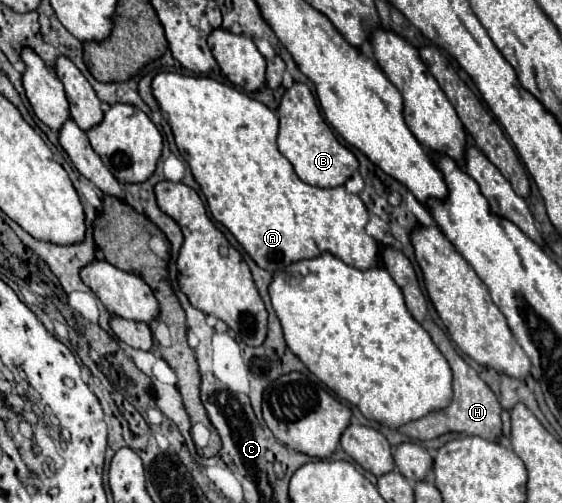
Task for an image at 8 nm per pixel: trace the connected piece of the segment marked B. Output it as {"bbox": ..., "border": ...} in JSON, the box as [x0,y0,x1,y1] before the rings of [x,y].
{"bbox":[277,83,357,187],"border":[[[295,83],[291,89],[285,91],[277,109],[277,117],[281,123],[277,141],[279,151],[291,161],[301,181],[317,187],[339,187],[357,171],[357,157],[351,153],[351,149],[339,143],[335,133],[323,119],[311,89],[305,83]]]}

